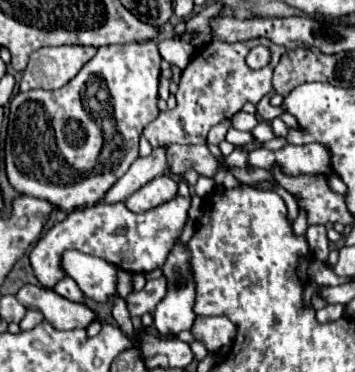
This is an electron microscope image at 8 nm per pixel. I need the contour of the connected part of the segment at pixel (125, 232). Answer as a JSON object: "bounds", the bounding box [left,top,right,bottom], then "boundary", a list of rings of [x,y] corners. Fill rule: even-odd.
{"bounds":[30,196,190,288],"boundary":[[[176,196],[170,202],[164,202],[148,212],[134,214],[126,208],[126,204],[104,204],[98,202],[94,206],[86,206],[80,210],[74,210],[66,216],[64,222],[54,224],[32,248],[30,252],[30,264],[38,278],[38,282],[46,288],[52,288],[58,280],[62,280],[66,274],[60,268],[60,256],[64,250],[80,250],[92,256],[100,256],[106,262],[112,262],[114,266],[134,272],[134,274],[146,274],[158,266],[164,264],[168,254],[172,252],[172,246],[180,238],[186,222],[188,222],[188,208],[190,208],[190,196],[182,198]]]}

